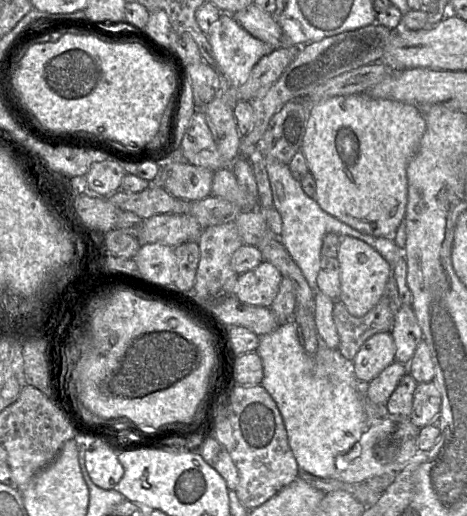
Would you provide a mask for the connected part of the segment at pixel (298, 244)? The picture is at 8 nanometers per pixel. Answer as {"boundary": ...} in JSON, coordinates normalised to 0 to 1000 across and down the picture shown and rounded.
{"boundary":[[[567,300],[567,312],[580,357],[585,401],[600,413],[606,428],[600,465],[677,572],[677,566],[685,566],[679,554],[679,535],[690,502],[687,483],[694,457],[713,450],[728,459],[752,457],[777,467],[779,452],[698,413],[672,384],[655,378],[642,351],[625,339],[619,320],[578,300]]]}

